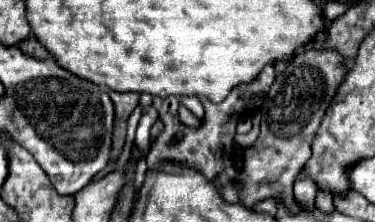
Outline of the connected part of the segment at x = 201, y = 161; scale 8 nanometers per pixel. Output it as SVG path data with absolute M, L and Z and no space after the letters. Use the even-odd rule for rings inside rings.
M267 64L263 68L263 72L249 84L239 84L237 88L233 88L233 92L229 92L229 96L221 102L221 104L213 104L211 100L199 98L203 108L205 108L205 116L201 120L201 126L191 128L191 126L169 126L169 100L161 100L161 98L153 98L153 106L159 112L161 122L165 124L163 132L157 136L157 140L151 144L151 150L147 154L147 166L155 168L161 160L175 160L175 162L187 162L189 166L195 166L197 170L201 170L205 174L207 180L211 180L219 194L227 200L227 202L237 202L237 188L233 188L233 184L237 184L237 168L231 166L233 164L233 138L235 138L235 126L237 120L245 114L245 102L249 100L249 96L259 94L259 92L267 92L269 86L275 80L275 72L273 66Z

